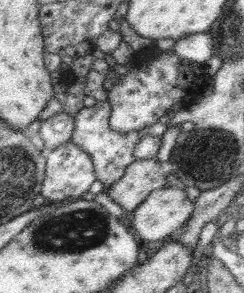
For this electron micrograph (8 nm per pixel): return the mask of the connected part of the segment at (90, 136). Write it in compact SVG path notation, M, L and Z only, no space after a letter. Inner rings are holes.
M97 101L92 108L84 106L74 117L75 127L71 139L81 150L87 151L87 154L92 156L95 176L103 183L104 191L109 190L125 174L126 168L136 159L132 155L136 144L147 134L147 130L130 134L111 130L110 115L111 108L107 101Z

